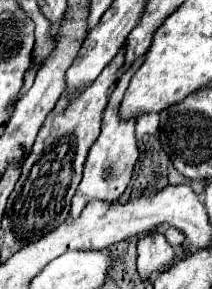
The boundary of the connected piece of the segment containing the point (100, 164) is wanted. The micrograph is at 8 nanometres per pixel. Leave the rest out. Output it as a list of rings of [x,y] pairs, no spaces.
[[[138,58],[130,66],[130,70],[126,70],[120,76],[120,80],[118,80],[118,84],[116,84],[116,88],[114,88],[114,92],[112,92],[106,108],[104,108],[102,132],[100,132],[98,140],[92,144],[92,148],[88,152],[88,158],[86,158],[86,164],[84,164],[84,178],[80,182],[80,186],[78,186],[78,190],[76,190],[76,196],[72,198],[70,218],[80,216],[80,212],[84,210],[84,206],[88,202],[92,202],[92,200],[114,202],[116,198],[120,198],[120,194],[126,190],[126,186],[128,186],[128,182],[132,178],[132,168],[134,168],[134,164],[138,160],[138,146],[136,146],[136,138],[134,138],[134,122],[136,120],[128,120],[128,122],[120,120],[118,106],[120,106],[120,100],[122,100],[128,84],[130,84],[130,78],[140,68],[140,64],[142,64],[142,58]]]

